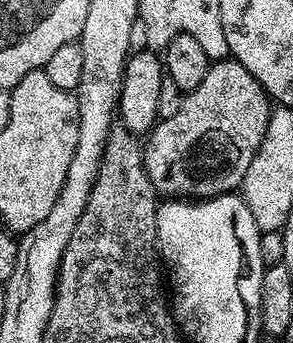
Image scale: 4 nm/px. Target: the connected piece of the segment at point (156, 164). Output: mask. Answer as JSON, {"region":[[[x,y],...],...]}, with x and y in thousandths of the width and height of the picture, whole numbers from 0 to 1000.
{"region":[[[788,166],[720,178],[683,257],[625,283],[601,338],[529,356],[495,405],[491,490],[529,557],[580,583],[686,583],[809,557],[860,455],[881,449],[925,318],[922,277],[833,187]]]}

